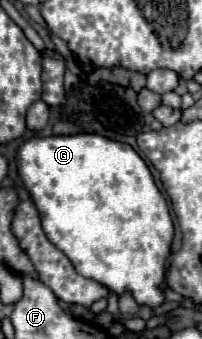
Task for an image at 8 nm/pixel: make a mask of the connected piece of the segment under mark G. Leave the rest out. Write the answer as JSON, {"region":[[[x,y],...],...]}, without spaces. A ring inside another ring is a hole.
{"region":[[[99,133],[31,137],[17,149],[17,173],[39,211],[47,239],[67,255],[79,275],[103,283],[117,295],[131,291],[139,305],[163,303],[163,263],[171,253],[173,221],[147,163],[131,145]]]}

